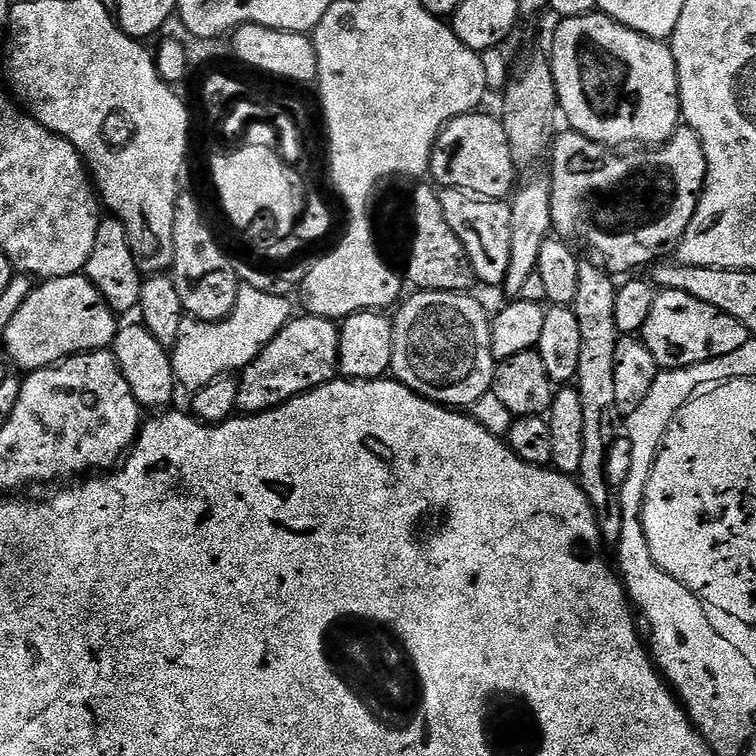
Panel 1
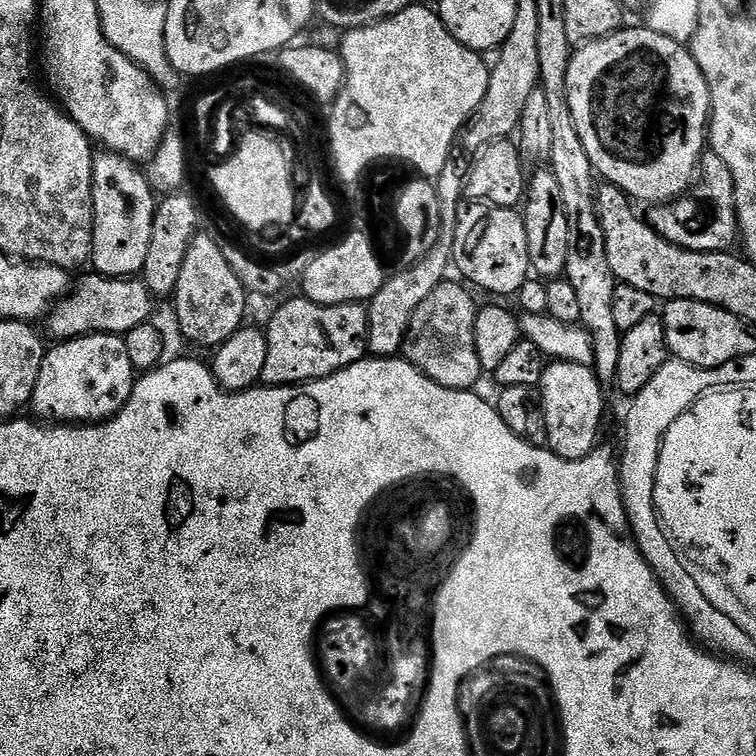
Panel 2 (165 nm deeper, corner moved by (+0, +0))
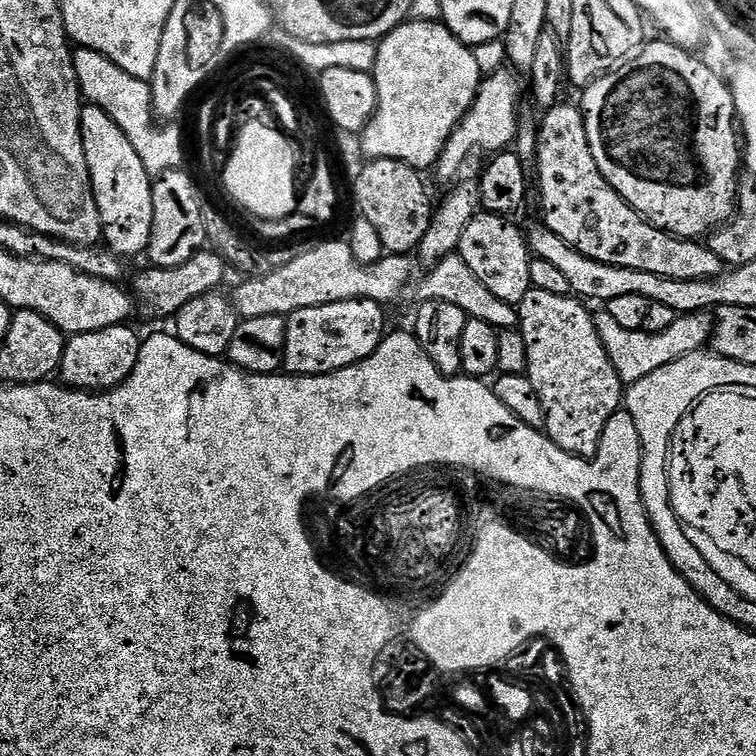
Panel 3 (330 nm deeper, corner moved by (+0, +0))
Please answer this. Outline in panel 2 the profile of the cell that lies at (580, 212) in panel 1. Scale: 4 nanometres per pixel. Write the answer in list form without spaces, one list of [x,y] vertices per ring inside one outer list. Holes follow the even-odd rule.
[[[705,151],[700,160],[700,171],[694,181],[689,198],[681,198],[667,204],[661,204],[647,213],[646,219],[658,234],[662,234],[674,246],[699,252],[731,252],[737,247],[740,239],[740,227],[736,217],[734,202],[734,174],[730,174],[730,166],[718,158],[714,151]]]

